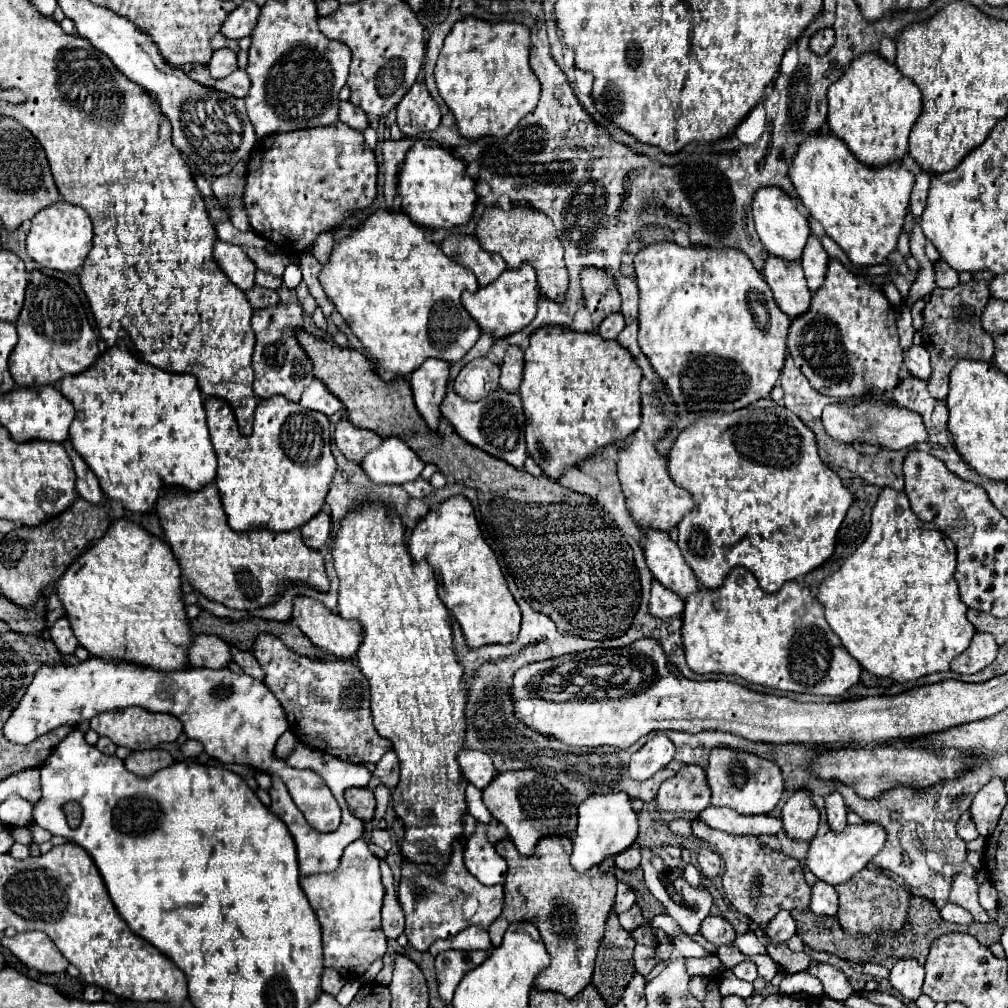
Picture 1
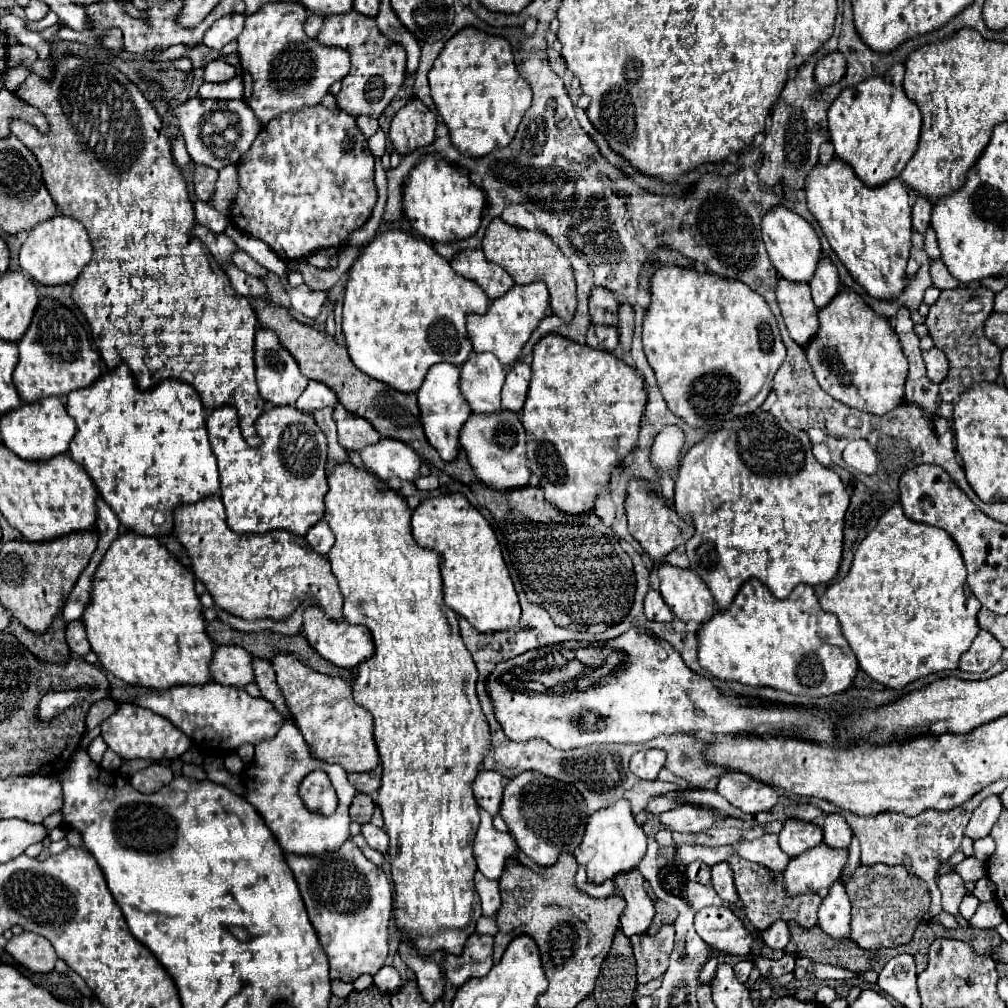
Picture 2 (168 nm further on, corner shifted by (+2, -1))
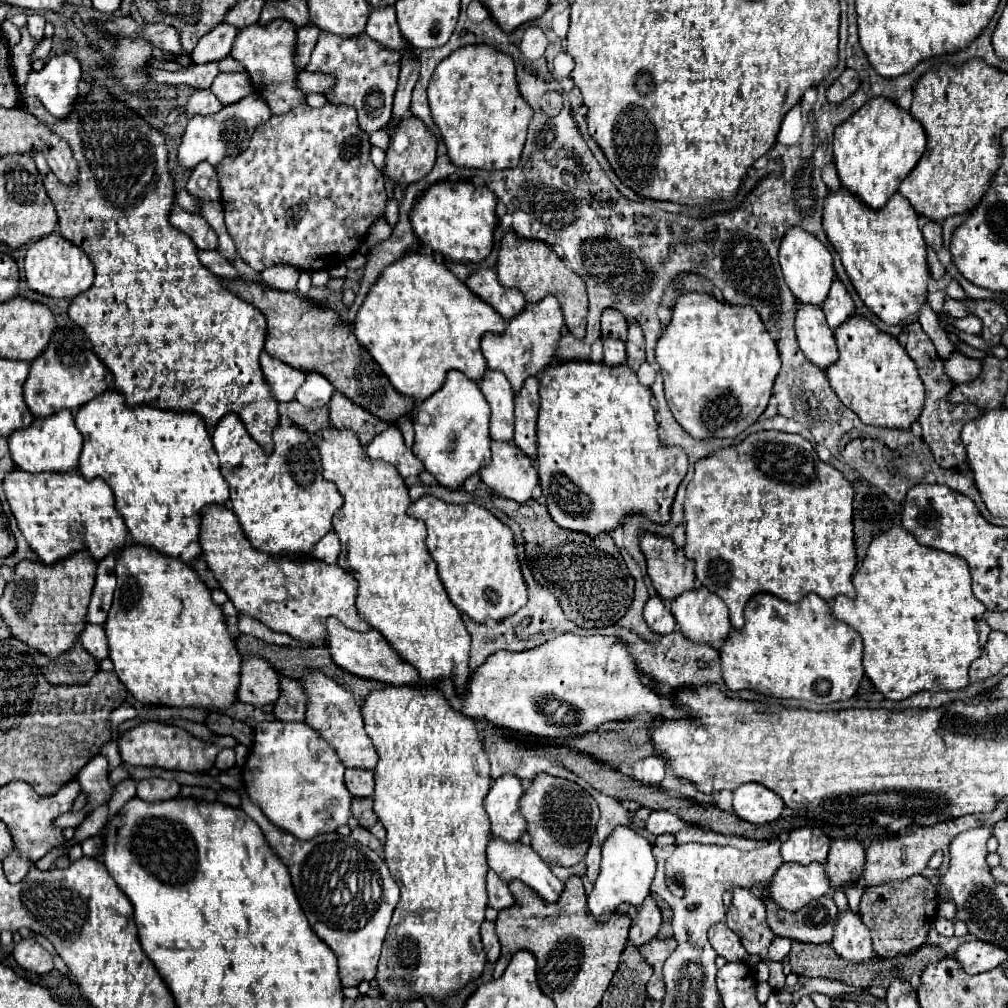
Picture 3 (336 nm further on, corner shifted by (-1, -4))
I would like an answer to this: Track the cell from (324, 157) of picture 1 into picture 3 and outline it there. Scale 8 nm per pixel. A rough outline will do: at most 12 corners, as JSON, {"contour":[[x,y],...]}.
{"contour":[[345,104],[259,124],[215,166],[255,272],[327,270],[385,214]]}

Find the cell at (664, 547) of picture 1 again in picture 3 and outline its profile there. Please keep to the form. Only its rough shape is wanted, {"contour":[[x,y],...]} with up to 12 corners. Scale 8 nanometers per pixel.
{"contour":[[707,588],[671,602],[679,630],[697,644],[733,634],[727,604]]}

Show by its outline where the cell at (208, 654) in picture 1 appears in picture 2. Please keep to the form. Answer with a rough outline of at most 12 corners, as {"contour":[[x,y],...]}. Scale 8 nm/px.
{"contour":[[236,645],[216,647],[212,679],[242,689],[254,681],[252,655]]}

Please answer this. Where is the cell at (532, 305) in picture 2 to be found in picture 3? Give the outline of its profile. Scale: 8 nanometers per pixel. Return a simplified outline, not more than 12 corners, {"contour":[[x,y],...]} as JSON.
{"contour":[[545,296],[499,336],[481,340],[487,366],[517,394],[553,362],[565,320]]}

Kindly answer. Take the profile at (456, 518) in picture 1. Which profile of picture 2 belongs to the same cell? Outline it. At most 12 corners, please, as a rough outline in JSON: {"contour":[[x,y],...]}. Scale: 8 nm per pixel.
{"contour":[[462,493],[422,501],[418,545],[478,633],[518,625],[490,523]]}

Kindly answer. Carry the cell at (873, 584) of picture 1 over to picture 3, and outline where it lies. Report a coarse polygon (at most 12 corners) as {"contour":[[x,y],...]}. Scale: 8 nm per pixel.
{"contour":[[903,526],[835,618],[897,702],[961,690],[991,628],[963,558]]}

